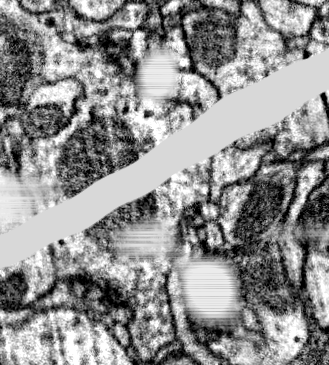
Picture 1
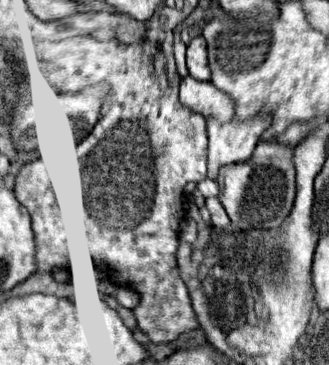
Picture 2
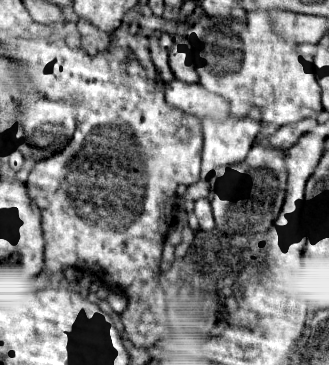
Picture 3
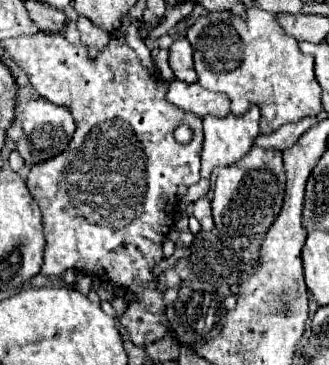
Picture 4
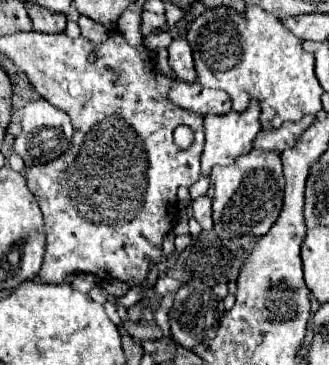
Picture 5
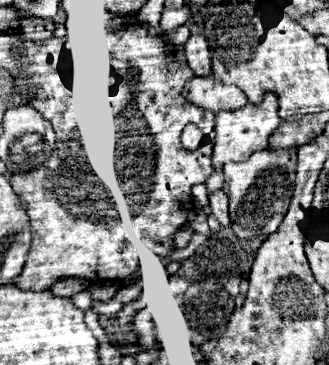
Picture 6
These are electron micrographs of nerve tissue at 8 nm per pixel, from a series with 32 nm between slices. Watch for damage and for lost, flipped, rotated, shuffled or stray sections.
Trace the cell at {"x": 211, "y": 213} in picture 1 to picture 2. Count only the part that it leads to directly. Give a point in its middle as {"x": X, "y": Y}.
{"x": 208, "y": 188}

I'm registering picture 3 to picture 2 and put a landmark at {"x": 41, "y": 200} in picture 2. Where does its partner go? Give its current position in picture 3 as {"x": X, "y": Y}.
{"x": 52, "y": 197}

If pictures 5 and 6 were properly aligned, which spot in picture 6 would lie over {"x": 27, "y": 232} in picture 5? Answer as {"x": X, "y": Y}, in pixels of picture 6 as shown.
{"x": 11, "y": 236}

